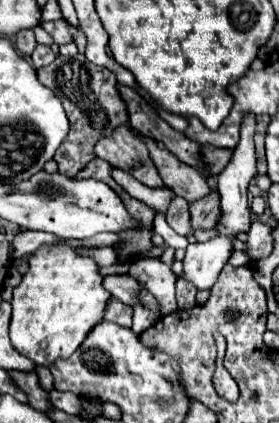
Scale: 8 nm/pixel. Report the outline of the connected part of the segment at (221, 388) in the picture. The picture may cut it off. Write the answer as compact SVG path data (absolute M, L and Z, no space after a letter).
M215 333L214 338L216 342L217 358L212 379L213 386L215 386L215 390L217 390L217 394L219 394L221 398L225 398L227 402L237 402L237 398L239 398L239 388L237 388L235 380L231 378L231 375L223 365L226 352L226 340L220 333Z

